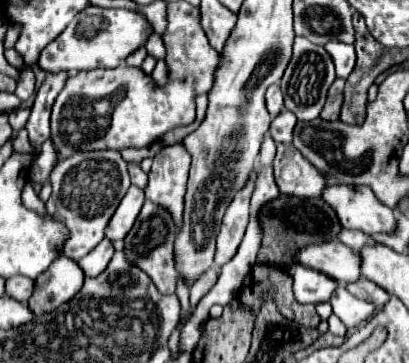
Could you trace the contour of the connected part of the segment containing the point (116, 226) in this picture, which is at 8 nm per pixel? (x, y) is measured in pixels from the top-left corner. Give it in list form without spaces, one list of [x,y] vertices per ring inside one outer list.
[[[130,186],[130,190],[126,192],[126,196],[122,198],[120,206],[116,208],[114,216],[110,218],[110,222],[106,226],[106,238],[108,240],[122,240],[130,232],[142,204],[144,204],[144,192],[140,188]]]

